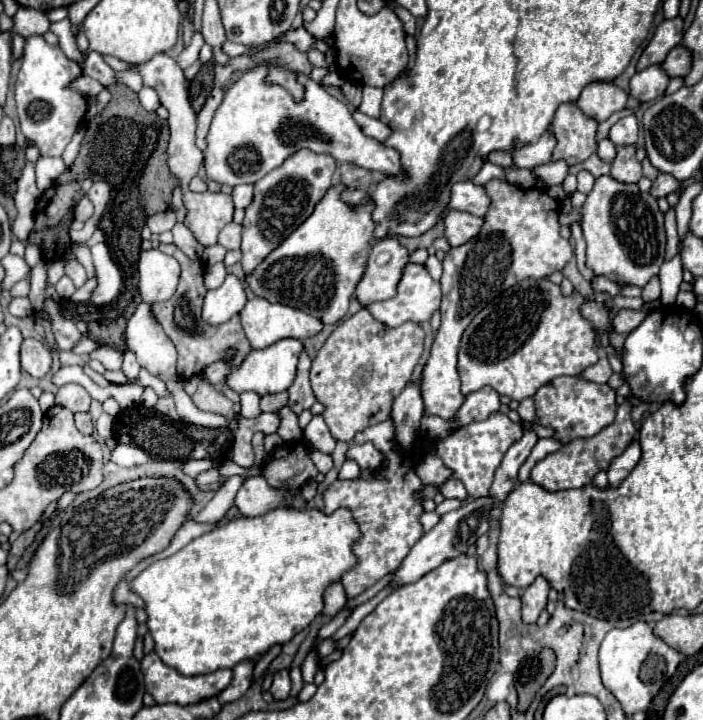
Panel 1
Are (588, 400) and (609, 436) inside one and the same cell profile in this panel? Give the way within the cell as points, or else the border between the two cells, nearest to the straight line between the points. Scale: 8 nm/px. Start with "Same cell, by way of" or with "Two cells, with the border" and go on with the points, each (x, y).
Two cells, with the border (564, 445), (575, 438), (586, 438), (598, 434), (605, 426), (609, 426), (609, 424), (614, 422), (618, 407)

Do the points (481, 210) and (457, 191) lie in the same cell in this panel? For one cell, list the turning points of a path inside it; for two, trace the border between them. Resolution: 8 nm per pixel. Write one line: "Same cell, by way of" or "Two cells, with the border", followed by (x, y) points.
Same cell, by way of (470, 191)

